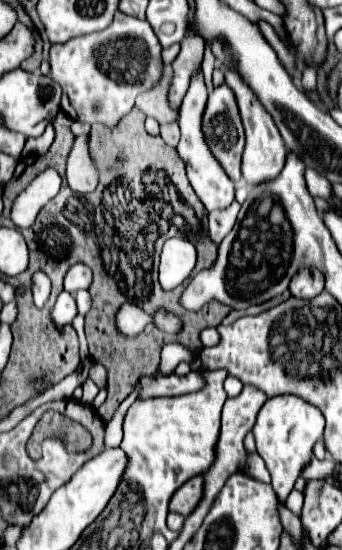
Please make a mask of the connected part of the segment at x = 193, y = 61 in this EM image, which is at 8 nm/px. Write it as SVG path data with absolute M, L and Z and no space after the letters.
M188 35L180 45L182 45L182 49L172 63L174 81L170 87L170 105L174 105L174 107L180 107L180 101L184 97L184 93L188 91L190 77L200 67L202 55L204 55L204 49L198 49L198 37L196 35Z

